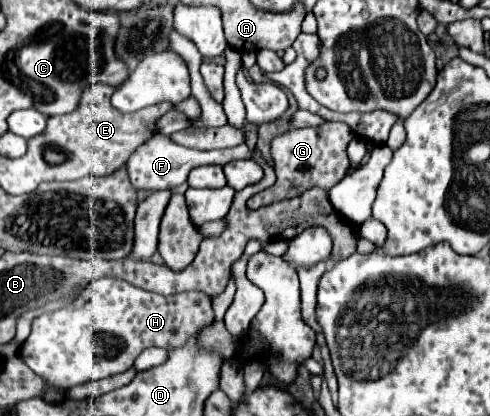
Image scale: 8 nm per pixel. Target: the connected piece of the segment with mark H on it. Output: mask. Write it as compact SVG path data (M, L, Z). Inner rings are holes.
M100 278L66 308L34 318L32 334L22 344L20 358L46 384L68 390L84 382L126 372L146 348L182 348L190 336L212 320L214 310L210 296L204 292L160 296L118 278Z

